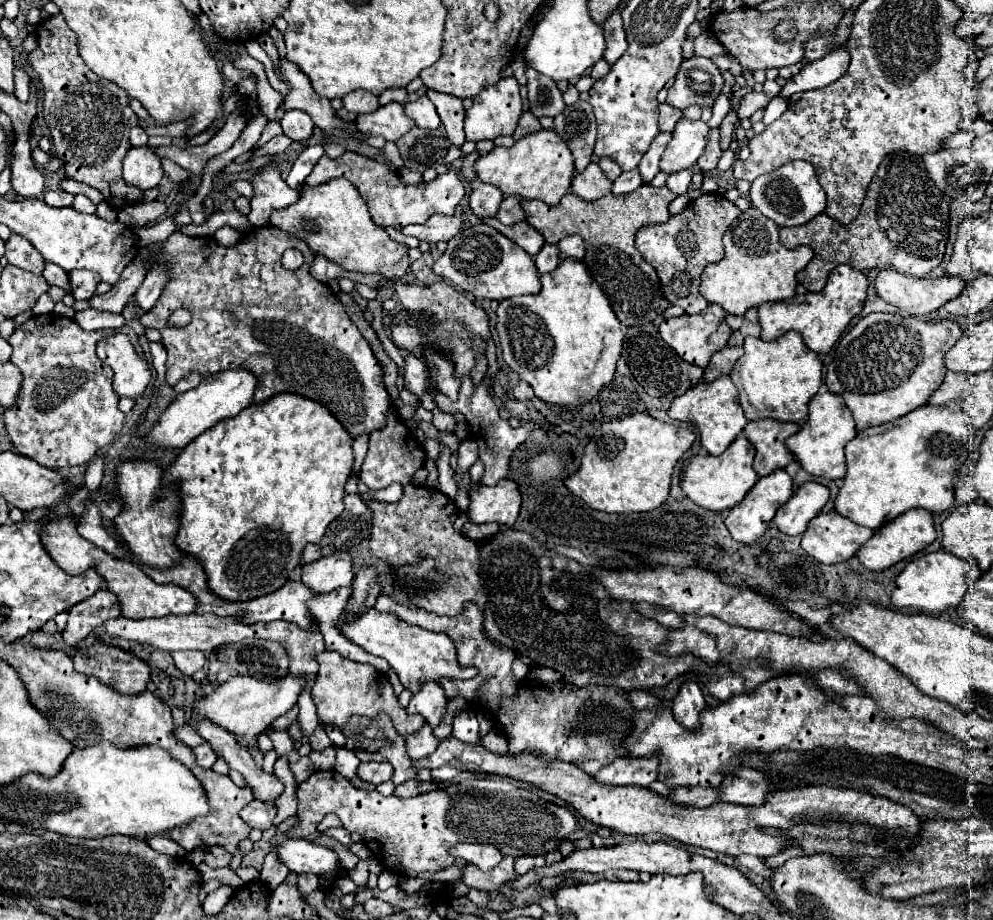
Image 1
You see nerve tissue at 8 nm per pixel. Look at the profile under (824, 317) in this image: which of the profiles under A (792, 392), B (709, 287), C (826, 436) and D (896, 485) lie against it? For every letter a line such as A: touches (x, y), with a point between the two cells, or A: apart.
A: touches (794, 331)
B: touches (773, 301)
C: apart
D: apart

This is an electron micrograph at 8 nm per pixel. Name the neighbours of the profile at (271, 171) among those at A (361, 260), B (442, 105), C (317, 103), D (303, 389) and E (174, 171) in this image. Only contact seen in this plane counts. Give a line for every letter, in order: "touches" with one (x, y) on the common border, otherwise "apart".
A: touches (283, 207)
B: apart
C: apart
D: touches (261, 225)
E: apart

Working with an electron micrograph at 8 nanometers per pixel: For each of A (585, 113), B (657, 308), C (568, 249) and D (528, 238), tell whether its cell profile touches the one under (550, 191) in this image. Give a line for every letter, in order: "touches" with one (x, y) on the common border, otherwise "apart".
A: touches (566, 147)
B: touches (545, 201)
C: apart
D: apart

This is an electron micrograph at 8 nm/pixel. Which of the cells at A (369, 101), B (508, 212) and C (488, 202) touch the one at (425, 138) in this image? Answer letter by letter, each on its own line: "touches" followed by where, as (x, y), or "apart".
A: apart
B: apart
C: apart

